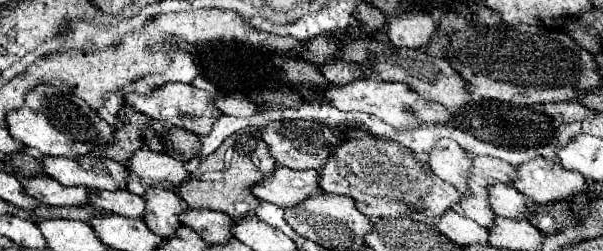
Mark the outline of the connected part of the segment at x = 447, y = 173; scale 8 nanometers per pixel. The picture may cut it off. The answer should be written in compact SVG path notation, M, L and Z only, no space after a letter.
M441 138L435 142L433 150L427 158L429 168L445 182L455 186L459 192L467 192L467 176L471 168L471 160L467 160L467 152L453 140Z

